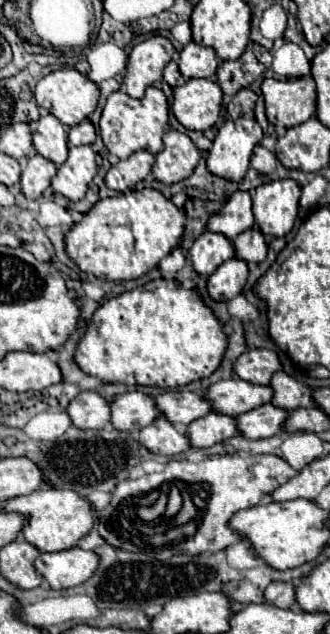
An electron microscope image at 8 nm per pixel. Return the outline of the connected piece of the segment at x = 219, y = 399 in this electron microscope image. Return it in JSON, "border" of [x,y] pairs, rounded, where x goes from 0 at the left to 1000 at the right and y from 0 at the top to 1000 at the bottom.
{"border":[[[727,596],[667,599],[624,615],[624,628],[642,634],[655,650],[727,656],[764,644],[800,640],[824,631],[830,615],[812,606],[764,606]]]}

